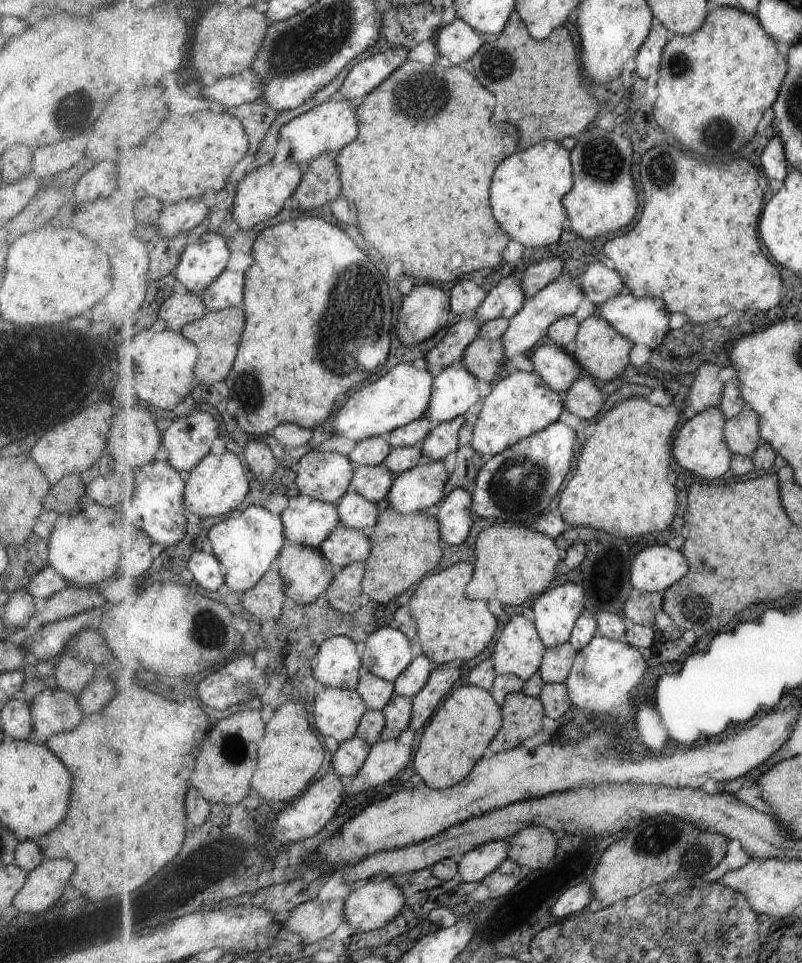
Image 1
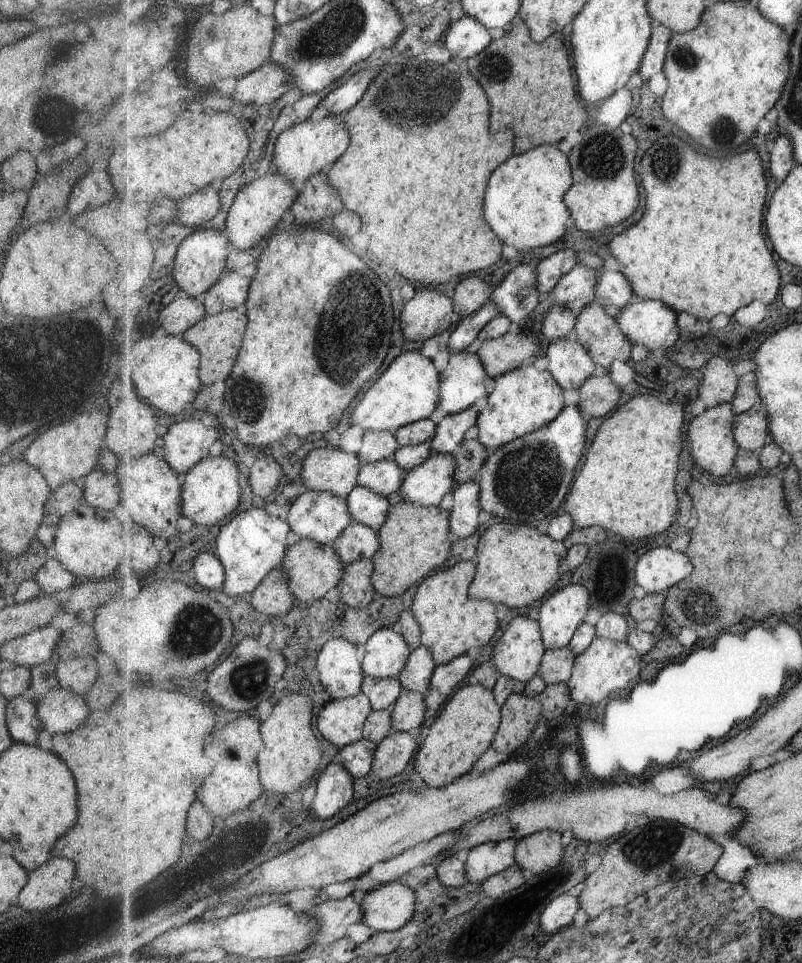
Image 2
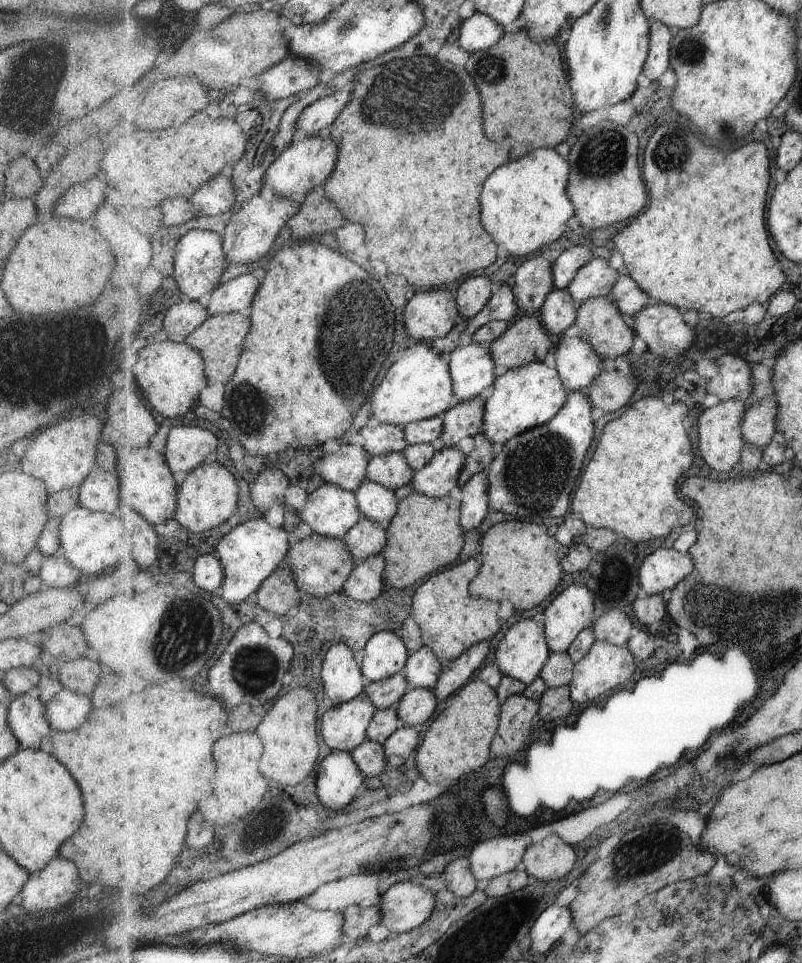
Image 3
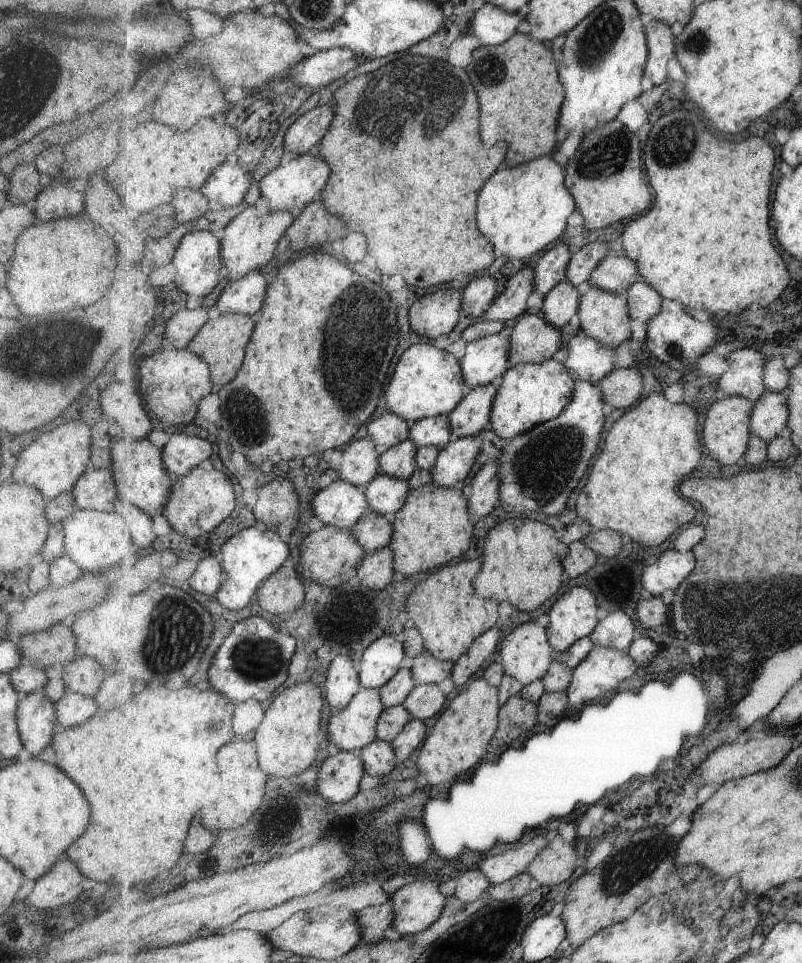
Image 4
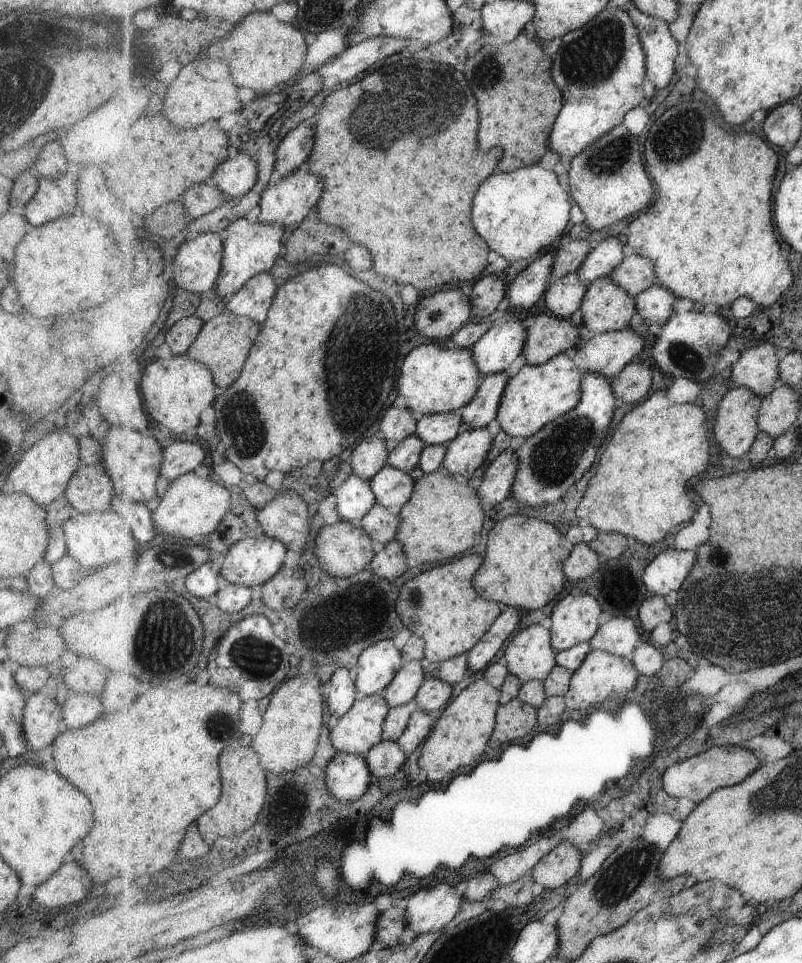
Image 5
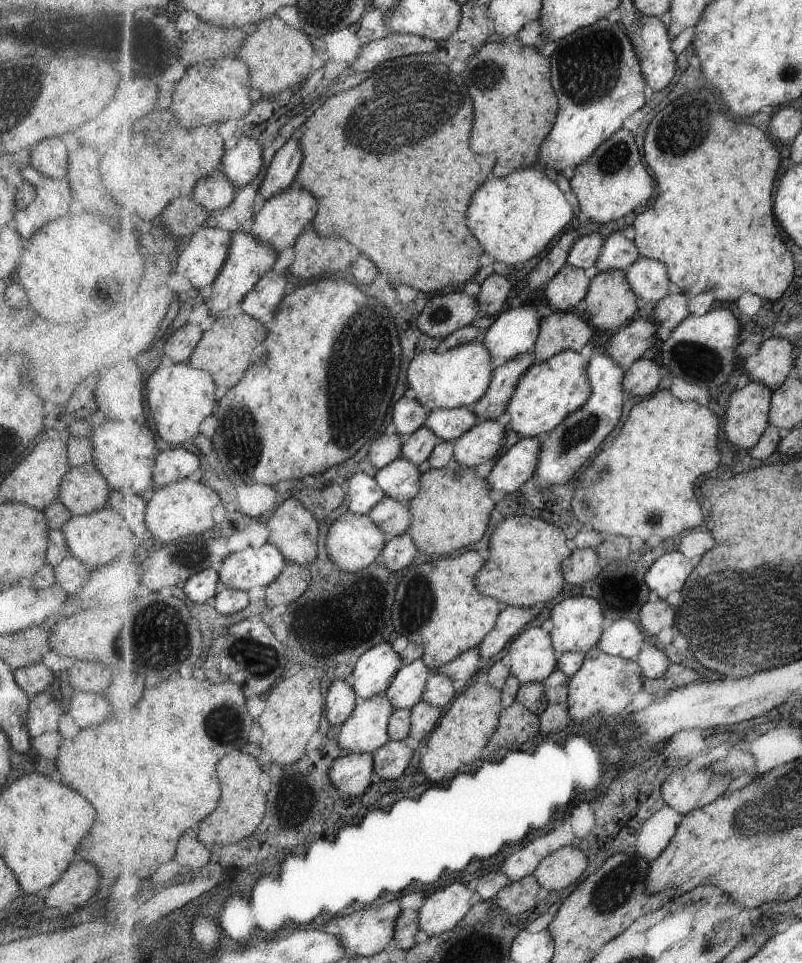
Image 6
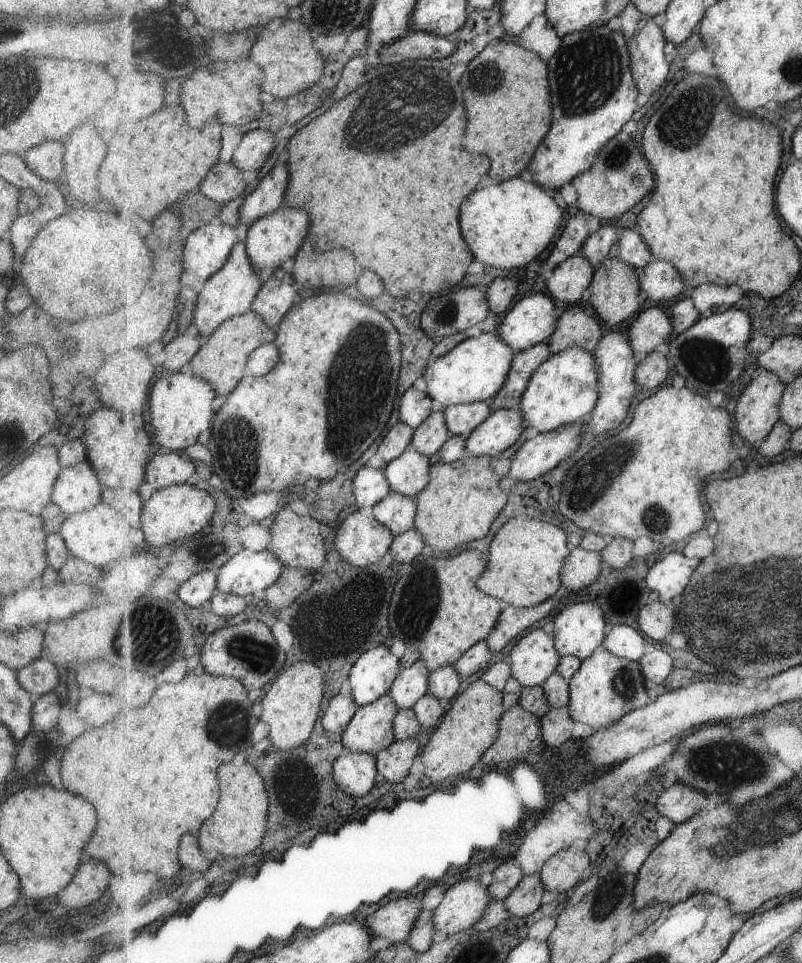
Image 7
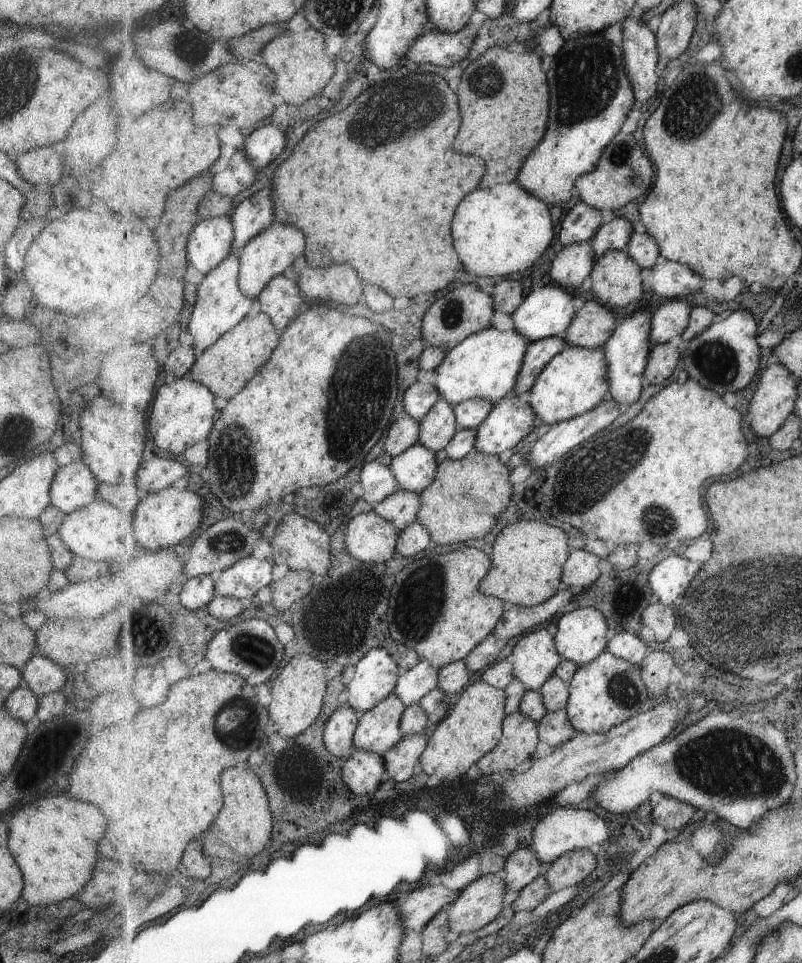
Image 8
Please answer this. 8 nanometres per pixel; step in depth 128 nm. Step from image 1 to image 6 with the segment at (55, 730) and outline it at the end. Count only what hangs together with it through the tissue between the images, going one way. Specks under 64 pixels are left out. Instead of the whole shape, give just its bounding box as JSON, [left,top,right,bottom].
[62,691,111,729]

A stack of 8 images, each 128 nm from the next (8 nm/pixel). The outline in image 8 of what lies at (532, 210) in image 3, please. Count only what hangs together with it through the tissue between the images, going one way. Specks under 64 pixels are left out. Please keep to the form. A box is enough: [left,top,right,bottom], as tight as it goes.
[453,183,555,276]

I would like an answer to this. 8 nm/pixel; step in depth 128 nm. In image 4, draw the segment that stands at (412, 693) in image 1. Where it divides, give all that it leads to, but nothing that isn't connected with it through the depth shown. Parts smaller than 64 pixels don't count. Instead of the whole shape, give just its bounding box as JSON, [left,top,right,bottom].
[411,651,457,694]

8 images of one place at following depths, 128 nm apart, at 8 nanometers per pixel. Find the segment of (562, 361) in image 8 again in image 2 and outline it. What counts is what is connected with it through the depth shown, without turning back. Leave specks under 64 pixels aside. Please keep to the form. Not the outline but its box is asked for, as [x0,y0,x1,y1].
[478,364,566,448]

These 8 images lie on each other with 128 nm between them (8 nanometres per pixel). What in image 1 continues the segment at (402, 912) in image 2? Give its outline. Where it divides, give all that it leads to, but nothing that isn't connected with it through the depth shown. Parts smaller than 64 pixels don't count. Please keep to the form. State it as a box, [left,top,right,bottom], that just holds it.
[345,877,405,932]

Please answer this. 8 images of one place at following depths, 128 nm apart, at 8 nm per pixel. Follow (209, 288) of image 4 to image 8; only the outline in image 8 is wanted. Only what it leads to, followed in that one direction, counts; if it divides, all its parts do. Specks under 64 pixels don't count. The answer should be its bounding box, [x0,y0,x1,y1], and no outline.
[188,215,234,275]

